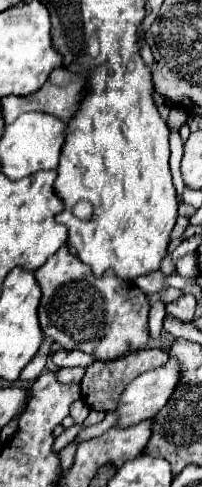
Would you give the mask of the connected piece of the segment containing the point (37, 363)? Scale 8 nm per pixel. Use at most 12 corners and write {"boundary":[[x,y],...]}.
{"boundary":[[52,339],[44,341],[38,355],[22,369],[20,381],[34,381],[52,351]]}

